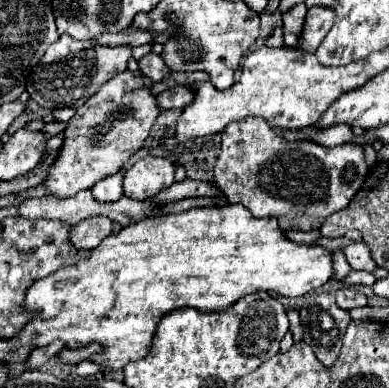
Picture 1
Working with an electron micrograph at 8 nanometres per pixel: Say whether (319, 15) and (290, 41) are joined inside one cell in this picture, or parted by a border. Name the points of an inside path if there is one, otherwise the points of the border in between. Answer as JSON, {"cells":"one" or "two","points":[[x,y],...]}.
{"cells":"two","points":[[300,47],[303,26],[305,25],[305,18],[308,9]]}

